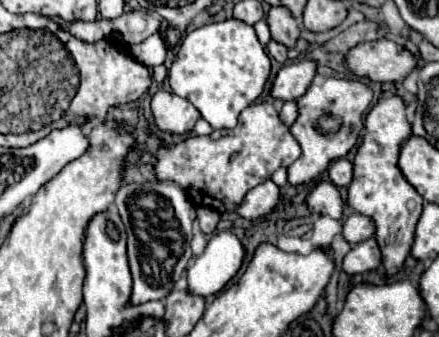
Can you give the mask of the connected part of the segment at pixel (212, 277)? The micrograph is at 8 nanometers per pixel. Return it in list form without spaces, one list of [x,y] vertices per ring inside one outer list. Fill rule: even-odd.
[[[218,232],[210,238],[204,254],[188,268],[188,290],[200,296],[220,292],[240,270],[246,250],[232,232]]]

